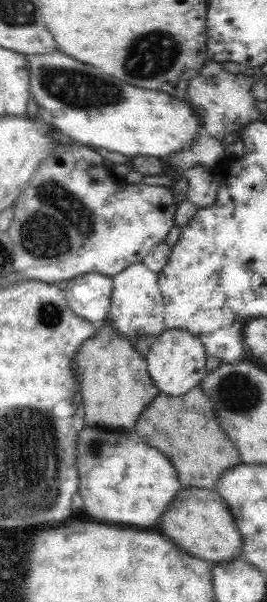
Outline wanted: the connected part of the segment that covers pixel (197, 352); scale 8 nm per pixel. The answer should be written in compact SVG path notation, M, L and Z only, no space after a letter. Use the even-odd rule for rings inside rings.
M165 329L157 335L149 353L146 355L148 371L153 386L168 397L185 395L192 387L199 386L202 379L208 375L205 368L207 361L202 343L188 331Z

